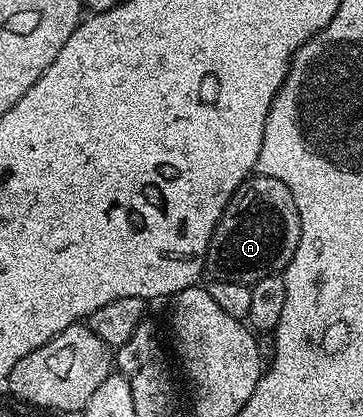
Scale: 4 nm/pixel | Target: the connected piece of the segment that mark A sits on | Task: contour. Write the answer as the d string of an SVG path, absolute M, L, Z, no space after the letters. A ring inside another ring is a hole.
M252 174L233 194L217 222L215 233L211 235L211 244L207 248L205 268L208 273L212 272L210 275L214 279L250 286L261 278L284 272L297 250L300 238L301 218L297 214L297 202L293 202L293 194L289 194L289 186L285 186L285 182L277 182L277 178Z

